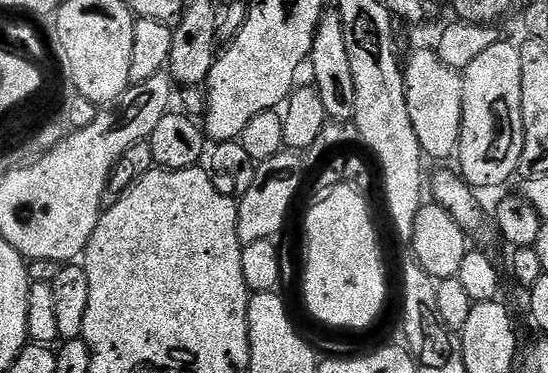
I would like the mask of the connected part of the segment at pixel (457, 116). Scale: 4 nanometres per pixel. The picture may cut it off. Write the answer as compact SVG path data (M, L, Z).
M437 50L414 51L410 60L405 60L406 96L408 117L412 117L412 129L420 140L423 156L430 159L455 158L464 113L464 85L461 74L440 61Z

